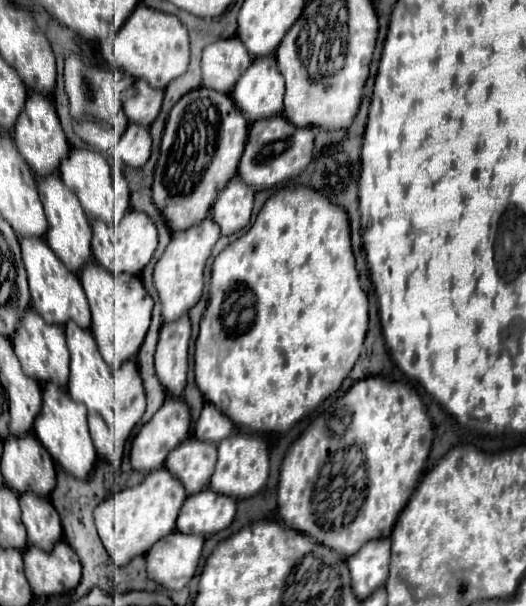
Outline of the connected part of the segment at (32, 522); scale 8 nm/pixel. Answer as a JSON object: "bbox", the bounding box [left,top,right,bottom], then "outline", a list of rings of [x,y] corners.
{"bbox":[19,490,63,550],"outline":[[[27,490],[19,496],[21,502],[21,522],[27,528],[27,540],[31,546],[39,546],[43,550],[51,550],[51,546],[61,540],[63,528],[61,522],[51,522],[51,516],[55,514],[53,504],[35,494],[33,490]]]}

